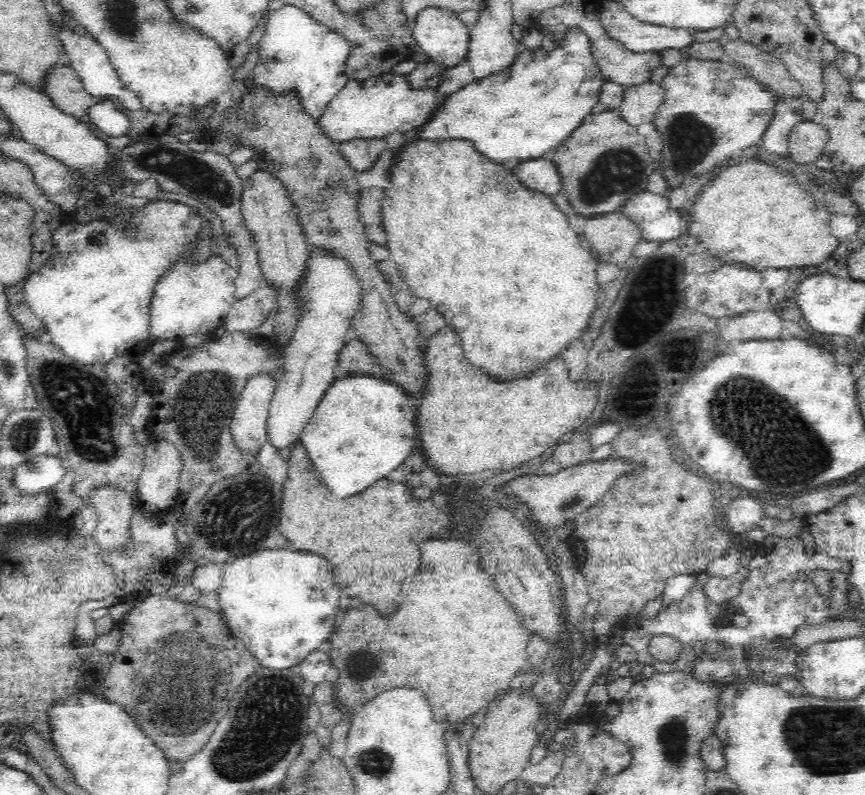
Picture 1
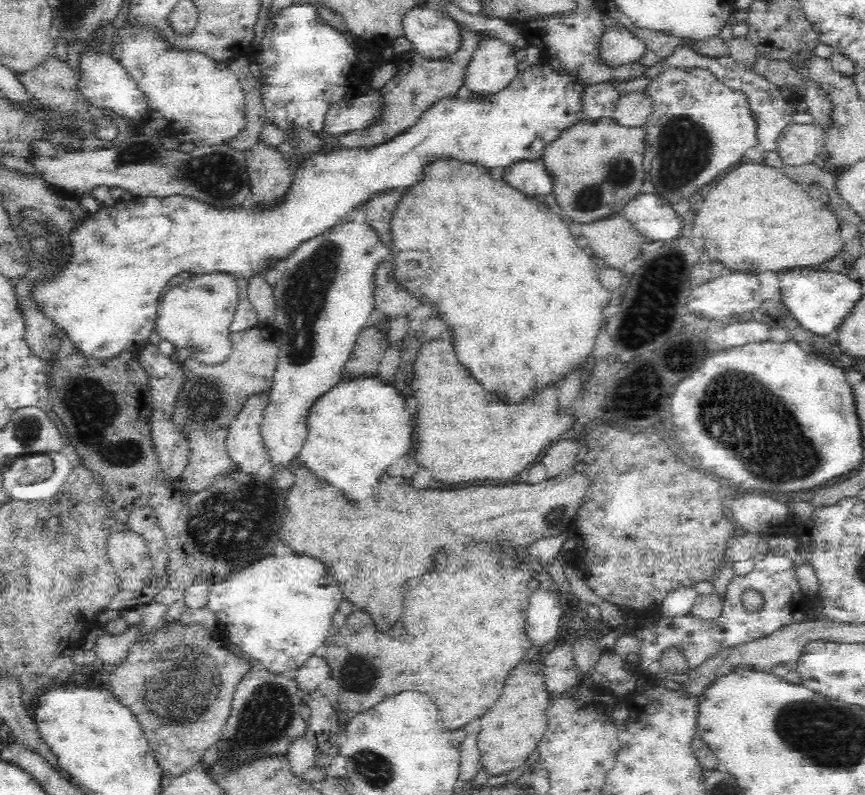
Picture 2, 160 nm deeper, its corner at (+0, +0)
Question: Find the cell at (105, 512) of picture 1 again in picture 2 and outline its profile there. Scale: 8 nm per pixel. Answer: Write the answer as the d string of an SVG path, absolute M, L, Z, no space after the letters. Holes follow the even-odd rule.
M128 526L126 530L120 530L120 532L110 531L105 536L105 553L122 581L119 590L138 591L148 584L151 562L146 543L139 534L136 534L136 531L132 531Z

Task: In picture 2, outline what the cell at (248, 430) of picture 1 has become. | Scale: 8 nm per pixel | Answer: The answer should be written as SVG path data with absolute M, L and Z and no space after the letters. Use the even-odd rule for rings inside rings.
M260 392L249 394L241 404L236 418L229 424L226 449L230 459L238 465L240 471L261 474L268 467L267 448L264 446L260 431L266 405L265 394Z

